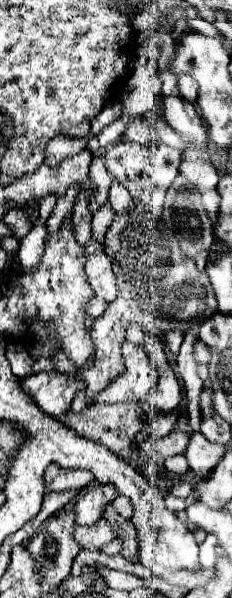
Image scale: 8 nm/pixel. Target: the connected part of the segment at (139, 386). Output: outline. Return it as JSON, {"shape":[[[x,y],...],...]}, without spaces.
{"shape":[[[125,342],[123,344],[125,370],[107,388],[97,392],[95,404],[117,404],[129,400],[143,400],[157,382],[157,370],[151,364],[143,348]]]}

